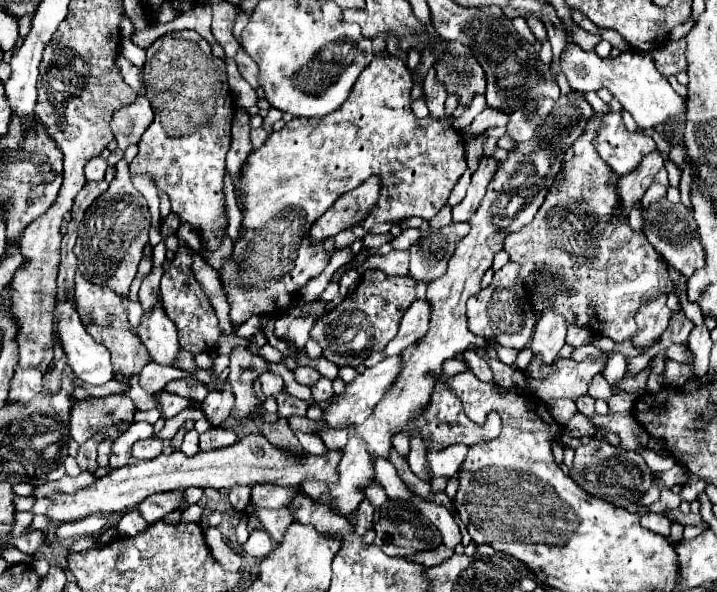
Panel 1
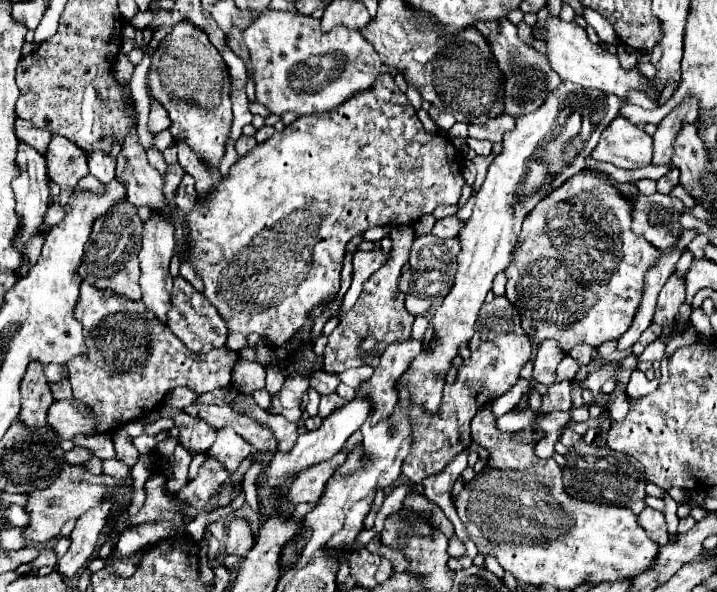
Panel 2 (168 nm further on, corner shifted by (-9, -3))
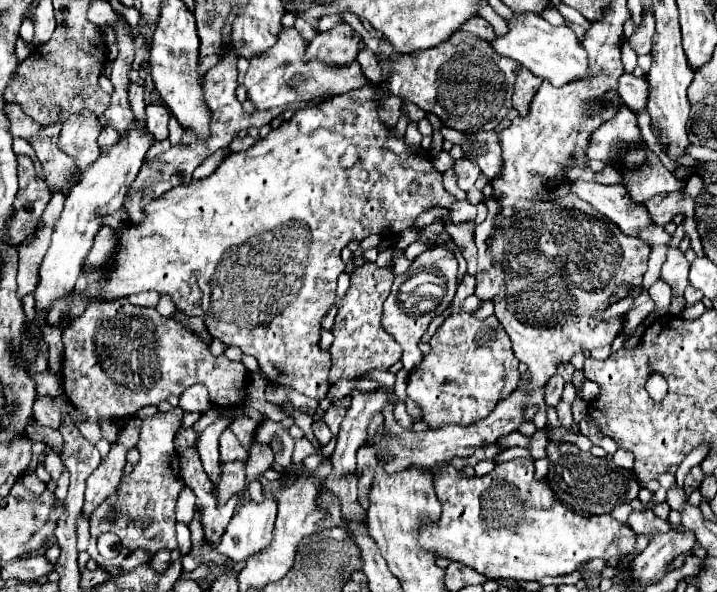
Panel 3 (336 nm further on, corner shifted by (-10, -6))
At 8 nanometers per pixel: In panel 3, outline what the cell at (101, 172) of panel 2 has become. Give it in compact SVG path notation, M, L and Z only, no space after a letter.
M109 125L103 127L101 133L99 133L99 147L101 147L101 151L113 147L117 143L117 139L119 139L119 133L113 127L109 127Z

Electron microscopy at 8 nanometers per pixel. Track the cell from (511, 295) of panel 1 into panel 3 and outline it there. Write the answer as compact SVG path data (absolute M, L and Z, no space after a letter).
M473 313L451 315L435 331L429 343L431 353L409 373L407 395L419 405L421 421L431 429L445 425L469 427L477 423L519 385L519 359L511 349L505 327L495 315L483 321Z

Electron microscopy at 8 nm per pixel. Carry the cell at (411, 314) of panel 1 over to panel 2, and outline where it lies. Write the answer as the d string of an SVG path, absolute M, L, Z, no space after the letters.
M406 340L400 344L390 344L386 352L380 356L380 364L374 368L370 380L362 382L356 392L374 392L374 404L370 404L372 420L382 420L388 412L394 412L394 404L398 402L398 394L394 392L394 384L408 370L408 364L414 356L422 352L420 340Z

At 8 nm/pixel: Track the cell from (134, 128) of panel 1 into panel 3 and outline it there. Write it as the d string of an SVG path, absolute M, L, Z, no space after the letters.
M149 103L147 105L147 129L155 135L157 141L163 141L169 137L167 123L169 123L169 111L161 103Z

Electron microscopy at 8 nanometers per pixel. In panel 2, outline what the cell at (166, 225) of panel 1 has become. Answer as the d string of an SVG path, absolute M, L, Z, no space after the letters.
M186 173L178 190L176 191L175 202L178 210L186 215L196 205L197 192L195 188L195 180L190 174Z

